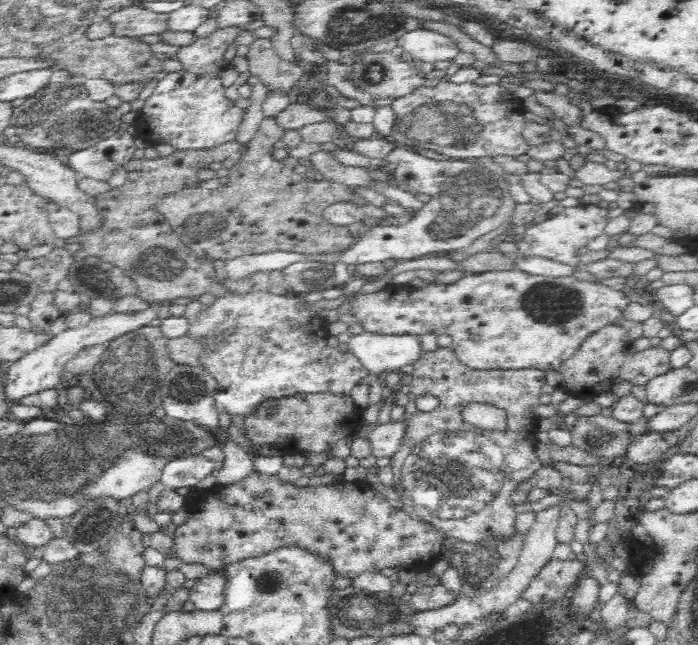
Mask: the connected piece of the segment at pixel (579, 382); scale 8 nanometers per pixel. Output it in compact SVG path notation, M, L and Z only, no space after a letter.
M621 324L609 325L592 334L576 352L564 361L559 372L563 376L563 387L569 394L578 398L592 399L604 390L611 390L615 383L627 380L636 385L644 385L653 377L670 370L669 352L658 346L648 348L634 356L626 355L631 338L626 326Z

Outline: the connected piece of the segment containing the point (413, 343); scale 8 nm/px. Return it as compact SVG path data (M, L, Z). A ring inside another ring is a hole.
M363 331L350 338L348 348L358 355L369 373L379 375L412 364L420 356L420 339L414 335L383 336Z

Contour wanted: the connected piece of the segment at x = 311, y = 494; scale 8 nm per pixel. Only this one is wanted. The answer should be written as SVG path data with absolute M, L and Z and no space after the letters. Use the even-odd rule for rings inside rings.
M254 472L250 477L247 477L246 480L238 481L236 484L230 484L230 486L224 486L216 496L210 496L210 490L204 490L204 500L206 501L198 502L199 510L197 512L191 512L190 518L176 527L171 552L184 562L200 563L207 566L208 569L219 572L222 572L224 567L228 566L231 562L236 562L248 557L262 556L274 552L274 550L280 550L280 548L301 548L308 554L312 554L320 560L327 562L332 567L336 576L347 577L348 575L360 574L364 571L380 572L380 570L384 570L384 568L394 568L398 570L399 568L412 566L412 564L416 564L416 562L418 562L418 564L428 564L428 562L432 562L432 558L434 558L438 552L443 552L443 546L446 543L446 537L442 535L441 532L431 528L431 526L416 518L408 510L405 494L400 495L400 500L403 501L406 507L397 509L388 503L389 501L382 493L372 488L364 490L364 488L360 488L360 486L356 486L354 483L338 482L331 485L320 485L318 487L294 487L292 483L282 482L276 479L275 476L267 476Z

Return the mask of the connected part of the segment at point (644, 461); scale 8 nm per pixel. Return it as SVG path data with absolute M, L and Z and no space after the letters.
M644 432L644 434L632 438L625 455L641 468L653 464L666 450L678 443L678 432Z

